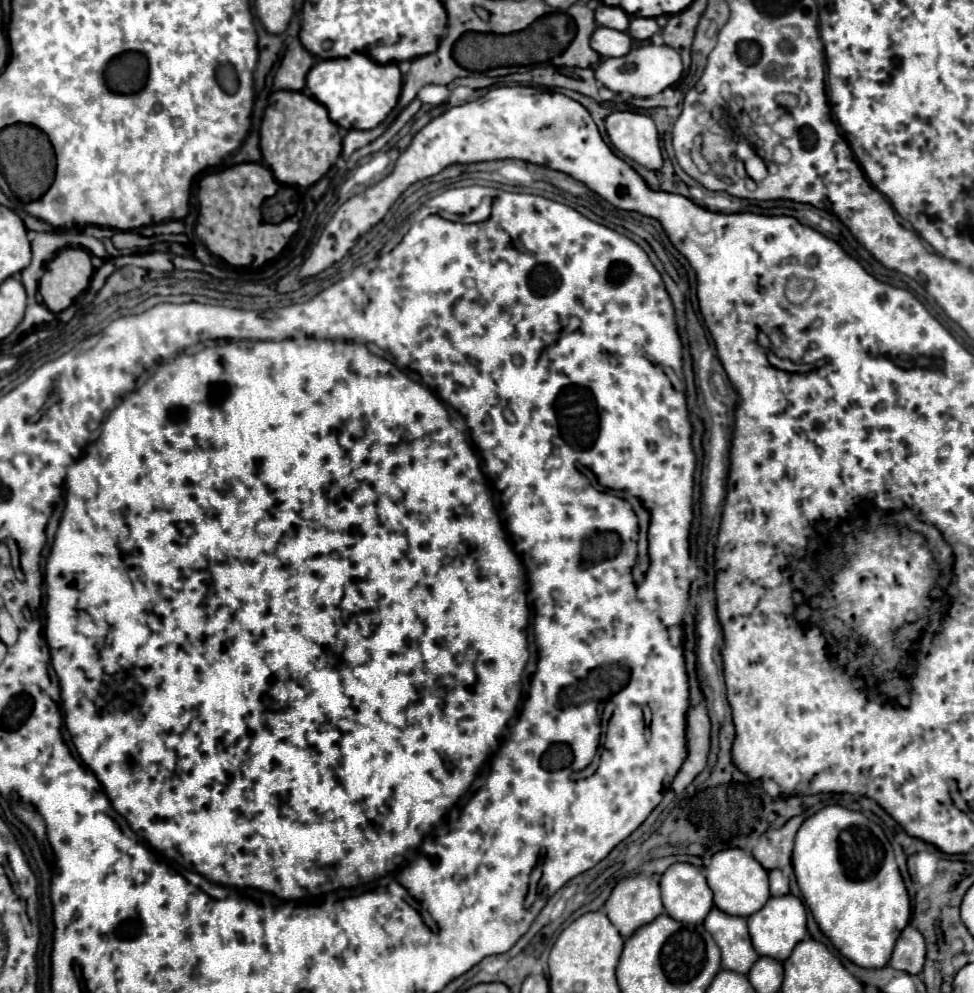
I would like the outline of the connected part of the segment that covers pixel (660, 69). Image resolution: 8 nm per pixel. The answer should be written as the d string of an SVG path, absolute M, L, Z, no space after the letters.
M644 44L640 48L630 50L622 58L604 58L600 66L596 68L596 78L606 88L618 94L630 94L630 96L654 96L660 94L664 88L672 86L682 76L682 60L680 54L674 48L668 48L666 44L654 46Z

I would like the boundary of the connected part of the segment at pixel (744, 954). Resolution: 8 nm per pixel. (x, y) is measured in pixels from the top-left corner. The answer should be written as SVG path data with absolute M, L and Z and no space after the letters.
M714 906L704 920L704 926L722 950L722 968L748 974L758 960L758 954L752 948L746 918L730 916Z

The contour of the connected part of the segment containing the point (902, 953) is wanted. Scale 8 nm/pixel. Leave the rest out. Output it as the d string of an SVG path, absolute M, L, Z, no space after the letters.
M908 924L896 942L890 966L908 974L918 974L924 966L924 956L926 956L924 936L918 932L918 928Z

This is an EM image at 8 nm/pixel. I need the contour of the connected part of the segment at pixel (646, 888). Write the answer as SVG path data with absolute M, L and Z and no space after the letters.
M654 876L620 880L606 900L604 912L624 938L632 936L640 926L664 912L658 880Z

